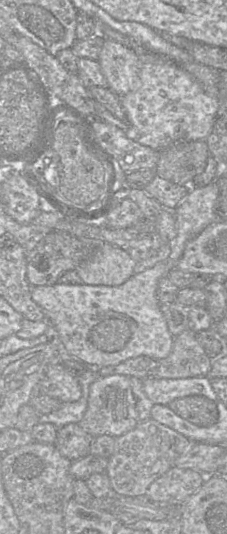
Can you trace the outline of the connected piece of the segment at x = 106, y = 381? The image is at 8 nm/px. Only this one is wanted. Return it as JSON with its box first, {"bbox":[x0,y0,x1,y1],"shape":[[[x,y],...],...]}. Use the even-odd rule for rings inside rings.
{"bbox":[79,376,139,438],"shape":[[[105,376],[91,384],[89,388],[88,407],[83,419],[79,423],[85,432],[93,437],[108,435],[117,438],[132,431],[138,423],[139,416],[129,376]]]}

